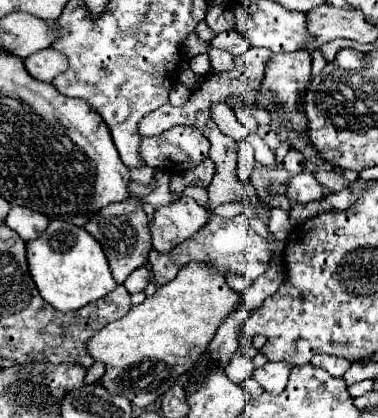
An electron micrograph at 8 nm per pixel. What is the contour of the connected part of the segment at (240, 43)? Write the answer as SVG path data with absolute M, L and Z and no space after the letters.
M229 30L229 32L223 32L223 34L217 34L209 46L215 46L215 48L223 48L227 52L231 52L233 56L241 56L247 52L249 48L249 42L237 32L237 30Z

